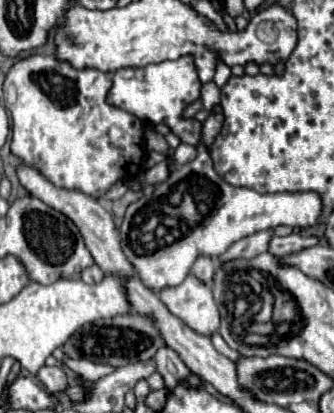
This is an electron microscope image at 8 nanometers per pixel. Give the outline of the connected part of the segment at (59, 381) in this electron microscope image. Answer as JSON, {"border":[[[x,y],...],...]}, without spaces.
{"border":[[[44,365],[44,367],[38,371],[36,379],[38,379],[40,383],[44,383],[44,387],[46,387],[48,391],[52,391],[52,393],[60,393],[60,391],[64,391],[64,389],[68,387],[68,377],[66,377],[66,373],[60,371],[58,367],[46,367],[46,365]]]}

